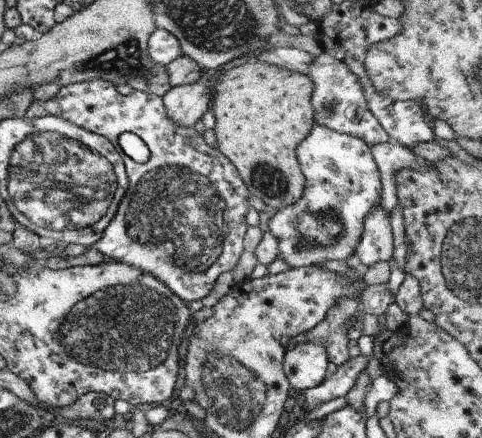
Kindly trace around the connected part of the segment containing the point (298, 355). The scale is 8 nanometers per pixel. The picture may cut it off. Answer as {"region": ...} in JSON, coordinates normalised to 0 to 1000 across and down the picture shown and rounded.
{"region":[[[633,779],[591,801],[585,845],[614,895],[660,881],[676,861],[678,813],[662,783]]]}

